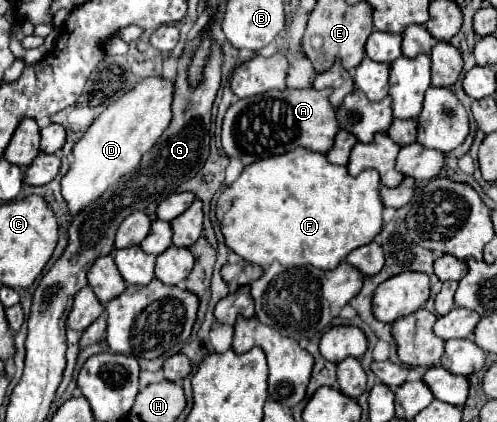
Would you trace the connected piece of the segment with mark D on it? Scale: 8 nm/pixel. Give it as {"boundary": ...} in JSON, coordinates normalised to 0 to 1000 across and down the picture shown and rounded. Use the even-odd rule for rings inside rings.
{"boundary":[[[296,185],[280,194],[264,218],[243,227],[243,237],[227,242],[163,322],[163,332],[147,346],[147,379],[139,408],[123,422],[123,460],[139,488],[143,512],[155,512],[171,488],[191,479],[211,450],[231,441],[252,412],[268,408],[292,360],[320,332],[324,313],[340,299],[344,284],[344,242],[348,242],[348,199],[328,185]]]}

